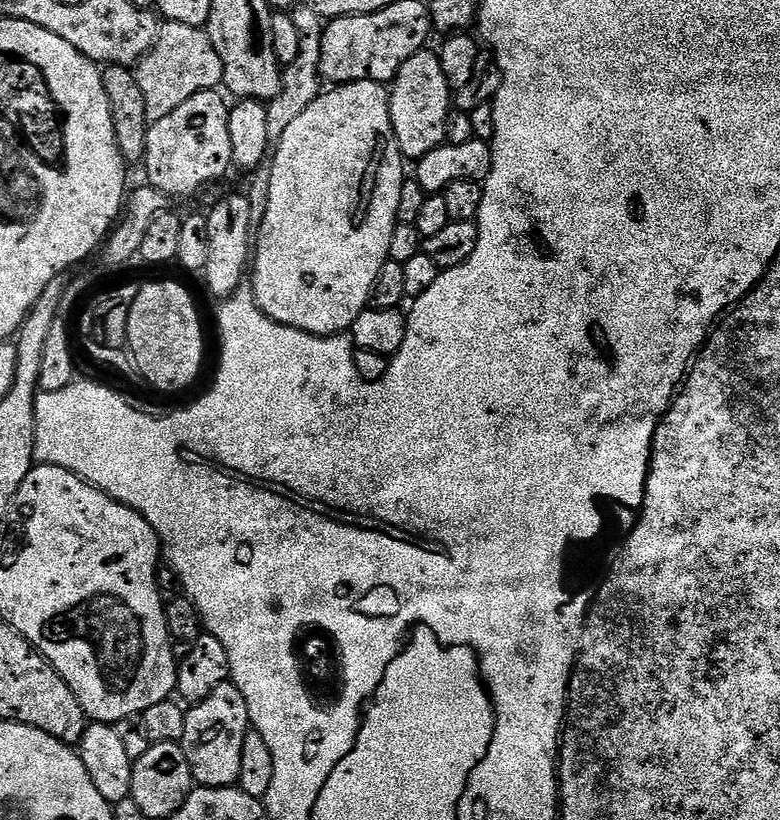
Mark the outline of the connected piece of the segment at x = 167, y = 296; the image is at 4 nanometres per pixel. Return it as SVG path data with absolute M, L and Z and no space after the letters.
M172 280L139 285L128 319L128 351L135 371L141 372L160 392L180 392L195 382L204 364L204 328L191 294L182 285Z

